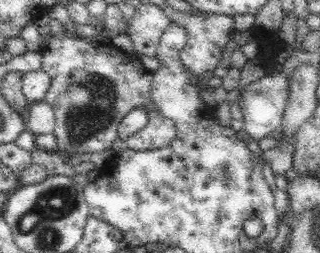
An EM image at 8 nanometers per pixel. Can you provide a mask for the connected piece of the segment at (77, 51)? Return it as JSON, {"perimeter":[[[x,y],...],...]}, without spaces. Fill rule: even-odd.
{"perimeter":[[[62,29],[40,52],[42,70],[50,77],[50,88],[42,100],[54,108],[56,124],[52,133],[58,141],[55,151],[70,157],[110,149],[118,138],[121,119],[141,107],[146,111],[148,123],[125,139],[128,148],[143,151],[159,145],[167,147],[175,137],[173,120],[164,116],[153,102],[153,72],[145,68],[133,53],[112,44],[67,35]]]}

